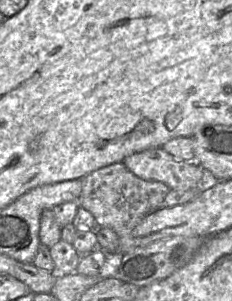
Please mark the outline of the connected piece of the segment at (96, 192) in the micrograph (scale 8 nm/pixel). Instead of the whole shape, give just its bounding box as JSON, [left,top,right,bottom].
[78,162,170,237]

